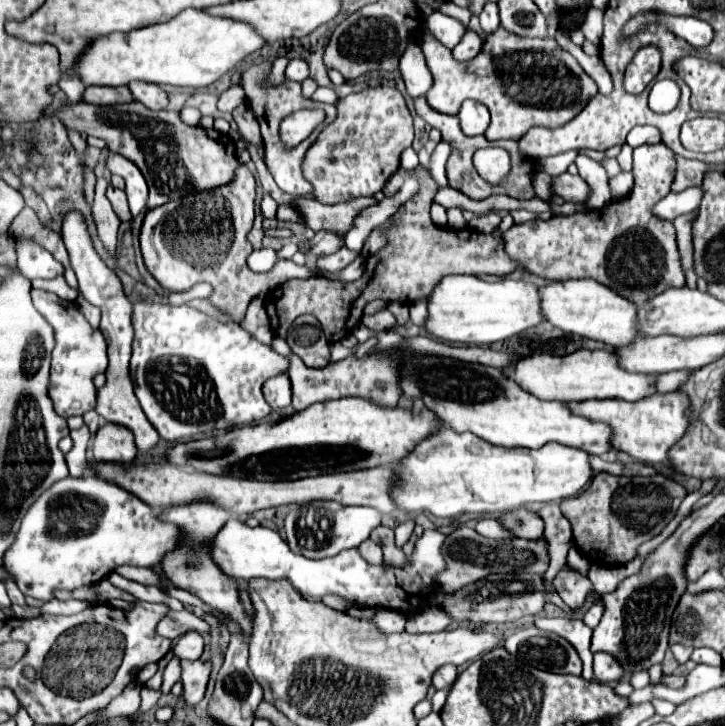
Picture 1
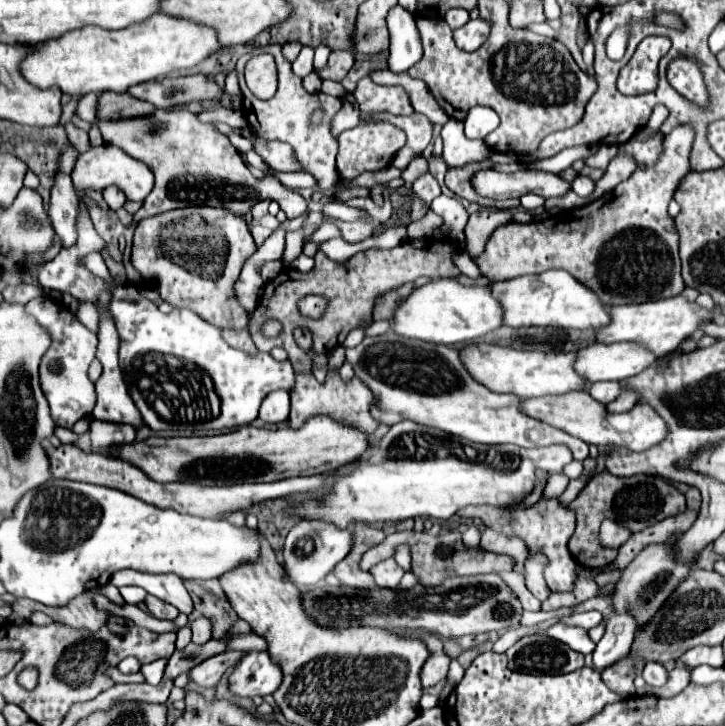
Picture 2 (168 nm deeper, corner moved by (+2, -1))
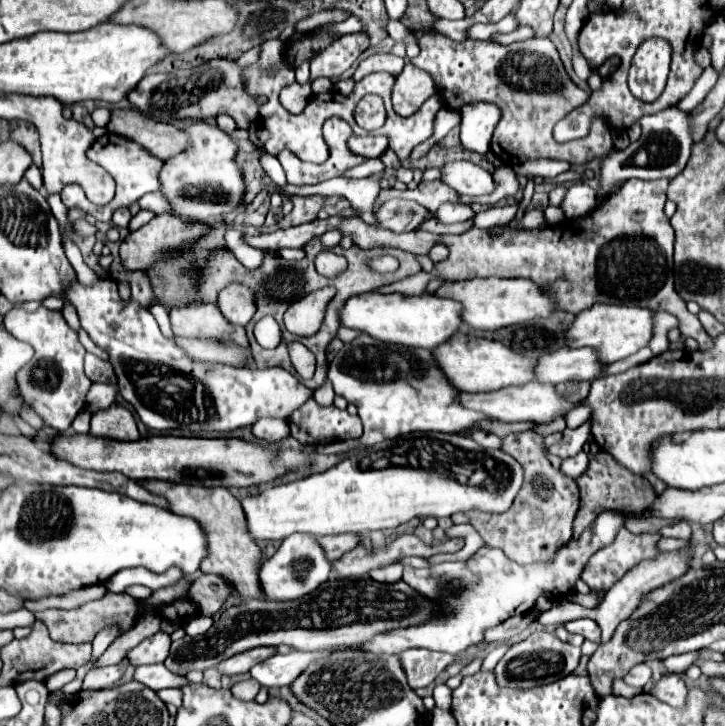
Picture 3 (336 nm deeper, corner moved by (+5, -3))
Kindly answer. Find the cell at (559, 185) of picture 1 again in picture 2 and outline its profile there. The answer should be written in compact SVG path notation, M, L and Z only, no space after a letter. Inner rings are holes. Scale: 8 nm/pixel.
M483 169L471 177L471 185L481 197L491 197L491 199L523 197L525 193L535 193L547 199L547 197L565 195L571 189L571 185L563 181L559 175L543 171L497 173L493 169Z

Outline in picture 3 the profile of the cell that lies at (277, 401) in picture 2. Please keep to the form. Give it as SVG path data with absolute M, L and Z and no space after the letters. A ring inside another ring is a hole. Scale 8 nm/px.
M258 419L252 425L252 433L266 441L280 441L288 435L288 423L284 419Z

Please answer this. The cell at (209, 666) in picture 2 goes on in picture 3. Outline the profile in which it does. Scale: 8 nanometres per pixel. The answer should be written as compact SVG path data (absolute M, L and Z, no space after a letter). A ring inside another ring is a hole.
M256 647L256 649L248 649L240 655L232 655L224 661L220 661L216 665L216 669L222 673L222 675L238 675L238 673L246 673L250 671L250 667L254 667L256 663L268 659L270 655L274 655L276 649L274 647Z

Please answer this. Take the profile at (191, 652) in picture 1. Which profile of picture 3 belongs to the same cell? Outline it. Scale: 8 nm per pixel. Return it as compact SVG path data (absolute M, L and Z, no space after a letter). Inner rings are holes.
M194 615L194 617L184 625L184 631L186 631L186 635L202 635L202 633L208 631L210 627L212 627L212 617Z

